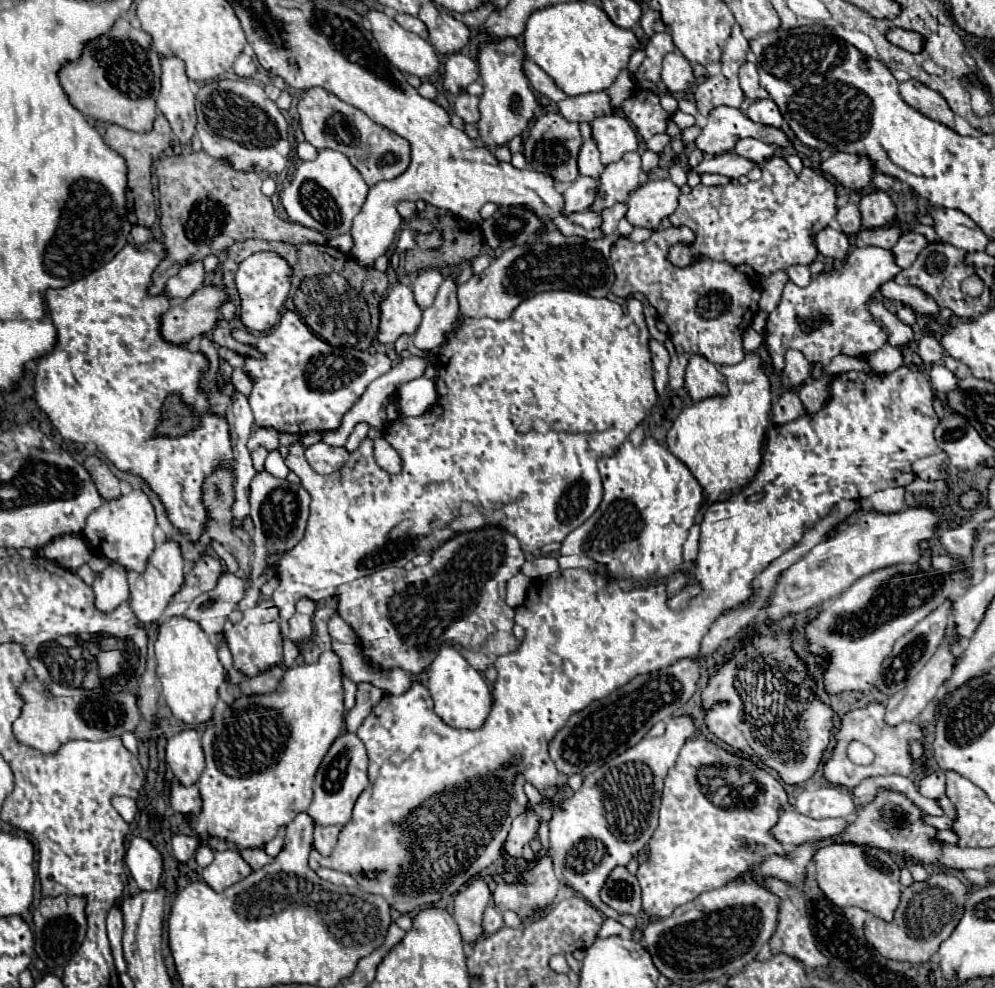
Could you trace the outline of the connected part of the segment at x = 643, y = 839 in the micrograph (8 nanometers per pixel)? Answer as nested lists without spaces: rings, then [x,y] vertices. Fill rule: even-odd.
[[[690,716],[670,718],[664,736],[642,738],[636,746],[588,774],[582,788],[562,802],[564,810],[554,812],[550,820],[550,856],[552,862],[556,862],[556,872],[560,872],[564,882],[582,894],[594,908],[608,918],[620,920],[628,930],[636,928],[636,920],[632,916],[618,916],[608,908],[600,900],[600,888],[616,866],[626,866],[648,846],[658,824],[664,776],[668,768],[676,764],[682,744],[692,736],[696,736],[696,728]]]

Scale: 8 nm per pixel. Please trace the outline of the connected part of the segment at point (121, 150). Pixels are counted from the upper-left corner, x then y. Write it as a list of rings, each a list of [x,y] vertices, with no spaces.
[[[162,114],[156,116],[154,128],[150,132],[144,132],[144,134],[126,130],[122,126],[116,126],[116,124],[108,124],[108,128],[106,128],[104,142],[112,150],[116,150],[126,160],[126,166],[128,166],[128,192],[126,192],[126,200],[128,200],[128,220],[130,220],[130,224],[140,224],[140,226],[148,226],[150,228],[156,222],[154,194],[152,194],[152,172],[150,172],[150,168],[152,168],[152,160],[170,146],[170,140],[172,140],[172,130],[170,130],[168,120]]]

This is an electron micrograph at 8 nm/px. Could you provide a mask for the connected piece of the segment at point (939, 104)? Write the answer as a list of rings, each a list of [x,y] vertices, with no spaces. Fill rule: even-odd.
[[[918,80],[902,82],[900,84],[900,96],[904,98],[906,104],[916,108],[924,116],[954,128],[954,112],[950,110],[948,102],[938,92],[924,86],[922,82],[918,82]]]

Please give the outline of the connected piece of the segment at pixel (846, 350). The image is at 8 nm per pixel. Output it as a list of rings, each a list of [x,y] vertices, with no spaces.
[[[864,246],[864,248],[856,248],[850,252],[848,262],[840,268],[840,270],[832,270],[832,272],[822,272],[818,274],[808,286],[800,288],[796,284],[792,284],[790,280],[784,286],[782,292],[782,300],[780,304],[770,312],[768,316],[768,326],[766,326],[766,346],[768,352],[772,356],[772,366],[776,372],[782,372],[784,368],[784,354],[788,348],[800,348],[800,352],[806,356],[808,362],[818,362],[822,366],[828,366],[830,360],[838,354],[848,354],[848,356],[856,356],[856,358],[866,358],[868,354],[876,352],[878,348],[882,348],[886,344],[888,334],[872,320],[872,314],[866,308],[866,302],[870,298],[874,298],[876,290],[892,280],[902,268],[896,264],[894,254],[886,248],[876,248],[876,246]]]

